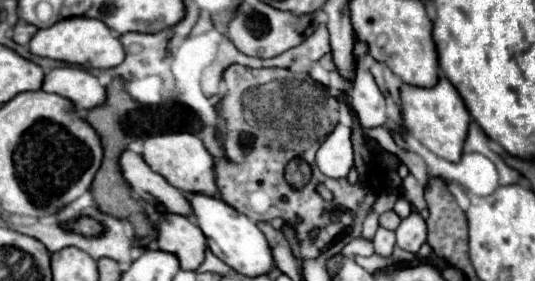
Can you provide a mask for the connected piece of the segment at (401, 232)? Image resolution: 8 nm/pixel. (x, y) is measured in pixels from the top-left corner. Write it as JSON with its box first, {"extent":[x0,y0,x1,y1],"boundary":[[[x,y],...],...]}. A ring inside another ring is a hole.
{"extent":[396,210,426,254],"boundary":[[[414,210],[408,218],[404,218],[400,222],[400,226],[396,230],[396,244],[406,252],[416,254],[424,242],[426,242],[426,222]]]}

